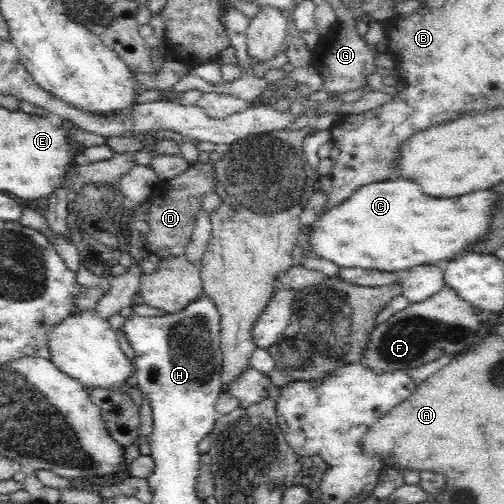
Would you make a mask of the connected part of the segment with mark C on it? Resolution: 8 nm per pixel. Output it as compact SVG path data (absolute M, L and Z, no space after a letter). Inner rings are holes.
M402 178L373 182L360 186L336 206L327 203L316 208L316 218L305 231L308 254L318 256L321 261L334 264L337 269L362 268L404 274L416 266L444 264L452 261L476 242L488 230L490 214L494 206L492 191L478 190L458 198L424 198L418 185Z

